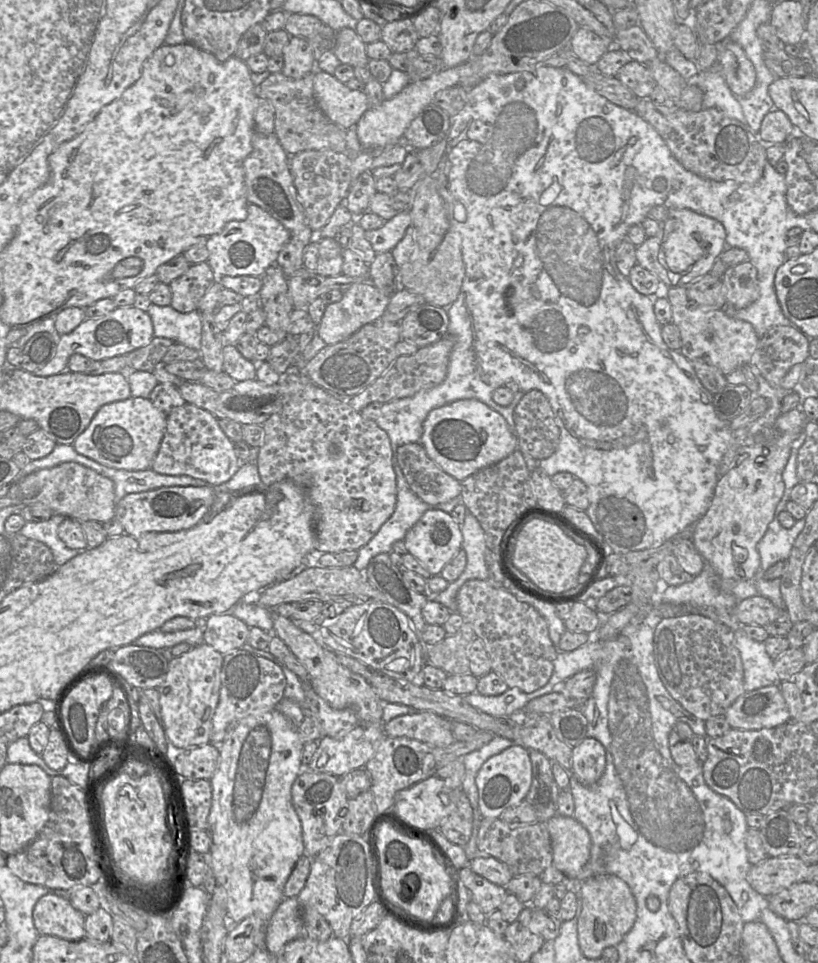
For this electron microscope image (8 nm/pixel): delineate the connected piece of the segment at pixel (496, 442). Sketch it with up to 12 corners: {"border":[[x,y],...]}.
{"border":[[476,399],[431,410],[420,443],[461,482],[513,453],[516,432]]}

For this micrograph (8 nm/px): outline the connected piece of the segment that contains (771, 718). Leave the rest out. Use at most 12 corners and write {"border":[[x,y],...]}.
{"border":[[777,683],[745,691],[726,710],[732,728],[787,723]]}

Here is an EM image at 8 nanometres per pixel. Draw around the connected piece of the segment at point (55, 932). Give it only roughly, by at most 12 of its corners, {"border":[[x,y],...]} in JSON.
{"border":[[63,897],[33,909],[40,935],[79,941],[85,915]]}

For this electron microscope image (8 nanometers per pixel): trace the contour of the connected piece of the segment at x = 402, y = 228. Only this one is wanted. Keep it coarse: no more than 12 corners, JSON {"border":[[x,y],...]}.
{"border":[[410,209],[400,211],[365,239],[376,254],[389,252],[411,225]]}

